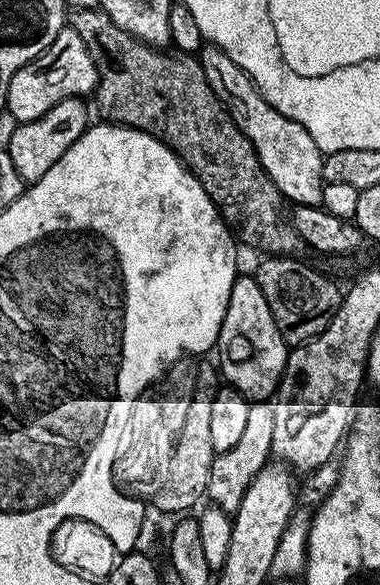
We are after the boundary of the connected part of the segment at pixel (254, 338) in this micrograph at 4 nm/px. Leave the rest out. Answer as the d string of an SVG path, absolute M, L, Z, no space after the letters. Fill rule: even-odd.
M237 277L232 285L226 316L218 328L214 346L220 349L219 373L231 389L252 402L263 402L275 395L290 346L278 332L270 304L266 304L266 296L262 296L255 277Z

